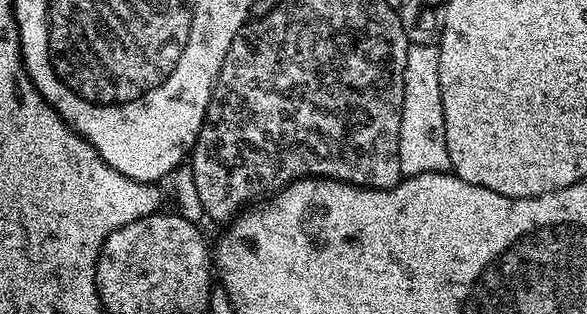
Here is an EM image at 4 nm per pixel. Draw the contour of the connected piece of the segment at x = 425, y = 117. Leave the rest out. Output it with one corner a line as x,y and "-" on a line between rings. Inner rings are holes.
409,44
404,72
404,102
398,151
408,153
446,154
446,127
442,115
442,91
438,83
438,59
440,50
436,45

